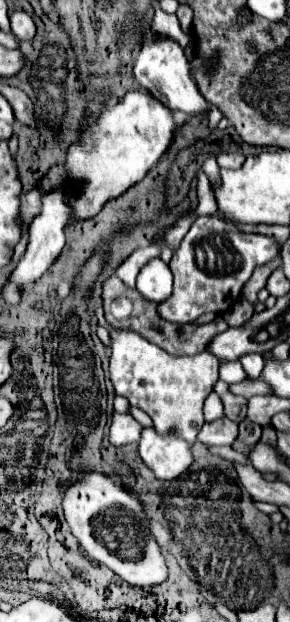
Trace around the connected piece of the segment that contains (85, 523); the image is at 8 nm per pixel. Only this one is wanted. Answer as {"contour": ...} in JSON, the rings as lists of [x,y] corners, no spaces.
{"contour":[[[86,472],[64,492],[62,506],[72,534],[90,558],[106,564],[132,586],[154,586],[166,580],[168,568],[144,520],[138,496],[116,484],[114,478]]]}

